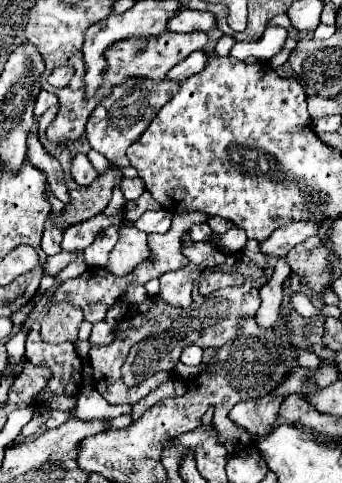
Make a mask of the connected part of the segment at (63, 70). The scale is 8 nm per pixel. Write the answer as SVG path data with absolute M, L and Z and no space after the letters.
M56 67L56 69L50 73L48 83L50 83L52 87L56 87L56 89L62 89L62 87L68 85L68 81L72 79L72 75L74 75L74 69L72 69L72 67Z

